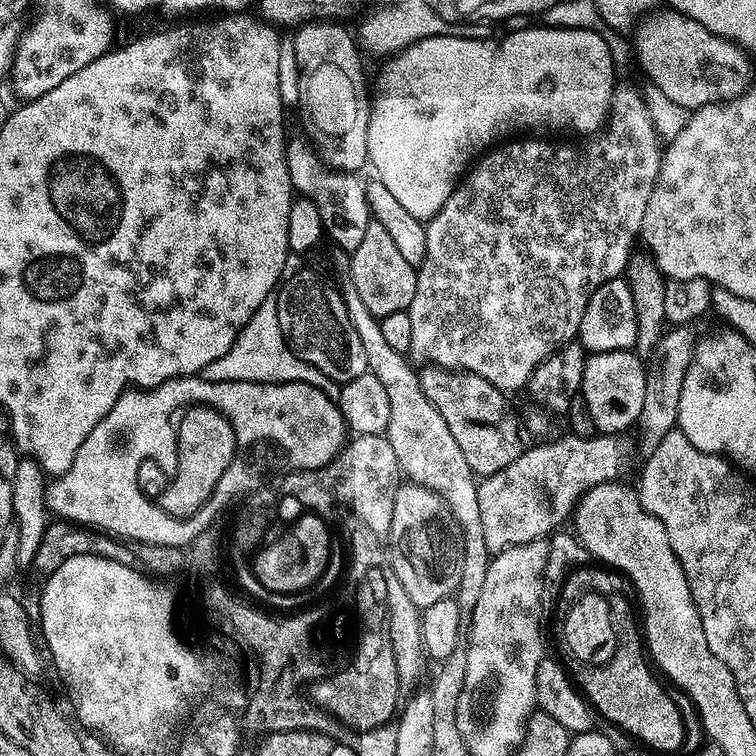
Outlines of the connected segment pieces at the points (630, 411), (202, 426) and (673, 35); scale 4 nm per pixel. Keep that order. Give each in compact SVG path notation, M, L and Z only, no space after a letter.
M635 351L622 352L594 352L586 362L586 370L582 378L582 401L588 407L588 416L597 433L600 434L624 434L627 428L639 421L642 414L642 402L646 402L646 364L636 355Z
M191 405L177 421L174 473L170 484L158 497L160 508L172 517L184 519L201 511L219 487L219 482L236 458L238 441L229 422L216 408Z
M660 10L649 15L639 25L636 34L634 48L637 53L640 51L640 66L648 75L649 81L647 83L660 90L662 94L670 98L671 102L695 110L707 104L725 104L729 100L743 95L748 88L753 87L753 57L734 41L706 30L706 26L694 22L694 18L684 16L675 10Z

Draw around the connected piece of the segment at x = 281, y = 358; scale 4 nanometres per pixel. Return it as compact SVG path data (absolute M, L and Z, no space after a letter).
M269 298L254 310L254 314L240 328L239 334L234 338L234 346L218 358L218 362L210 362L202 373L203 379L212 384L222 382L263 382L266 384L281 384L282 382L306 382L315 388L325 390L333 387L330 378L326 378L314 366L310 366L301 356L293 352L287 338L282 334L282 326L278 322L278 310L275 299Z

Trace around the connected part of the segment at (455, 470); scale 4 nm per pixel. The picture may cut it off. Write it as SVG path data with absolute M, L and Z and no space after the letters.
M356 289L346 290L342 294L344 305L365 349L367 368L378 382L382 383L386 395L389 396L390 420L384 434L393 447L394 456L398 458L401 473L409 481L422 484L439 493L447 501L456 521L462 526L464 558L458 599L461 605L474 605L478 602L478 594L482 594L482 585L486 582L486 570L490 559L486 538L482 534L482 514L478 514L477 477L470 470L470 464L459 449L458 442L455 442L449 426L422 393L419 373L414 368L412 370L408 358L403 353L391 349L391 345L387 344L379 319L370 314L370 310L363 305Z

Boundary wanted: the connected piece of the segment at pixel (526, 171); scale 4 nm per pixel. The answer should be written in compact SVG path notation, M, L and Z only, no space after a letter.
M624 82L617 83L612 90L612 105L608 108L604 126L595 134L581 139L584 140L581 144L551 144L548 140L524 139L528 138L512 138L485 151L469 167L450 198L446 198L442 210L438 210L438 214L427 221L426 258L417 271L414 302L410 302L408 307L410 327L414 334L412 352L415 355L425 356L425 361L440 364L444 368L478 374L504 392L511 392L514 388L523 389L542 361L553 356L560 345L575 341L580 331L582 314L586 314L586 306L594 290L598 290L598 286L607 280L617 279L627 269L634 252L632 243L637 243L642 217L646 214L646 202L650 202L650 194L654 194L654 184L658 182L660 163L664 158L662 139L655 130L645 93Z

